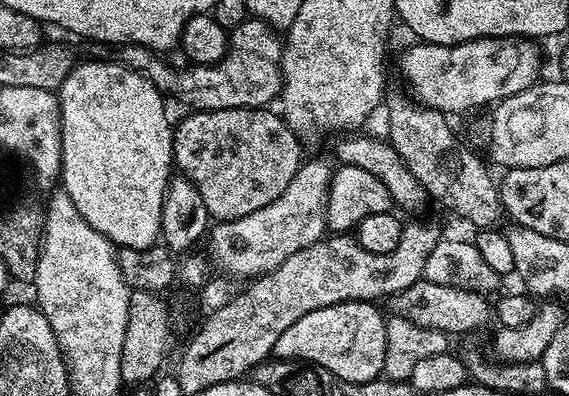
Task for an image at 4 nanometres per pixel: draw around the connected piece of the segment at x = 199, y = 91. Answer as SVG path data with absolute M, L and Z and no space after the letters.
M248 18L229 32L229 48L225 57L214 64L185 66L180 72L164 64L160 55L138 44L127 44L120 49L120 63L126 68L146 76L166 97L174 96L193 110L223 110L224 108L263 108L280 97L281 53L283 40L272 24L256 18Z

